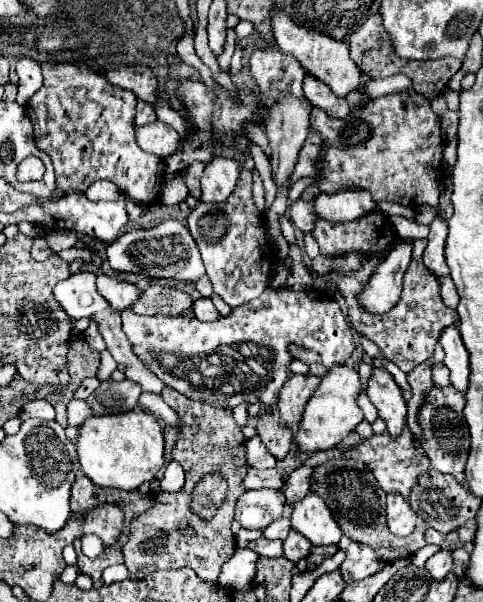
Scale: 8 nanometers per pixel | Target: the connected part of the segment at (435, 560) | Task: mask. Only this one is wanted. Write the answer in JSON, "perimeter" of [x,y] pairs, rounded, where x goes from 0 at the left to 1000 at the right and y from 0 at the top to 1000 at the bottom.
{"perimeter":[[[915,909],[903,922],[894,922],[882,932],[882,949],[894,955],[894,962],[911,965],[919,962],[932,949],[936,949],[936,925],[932,925],[932,912]]]}

